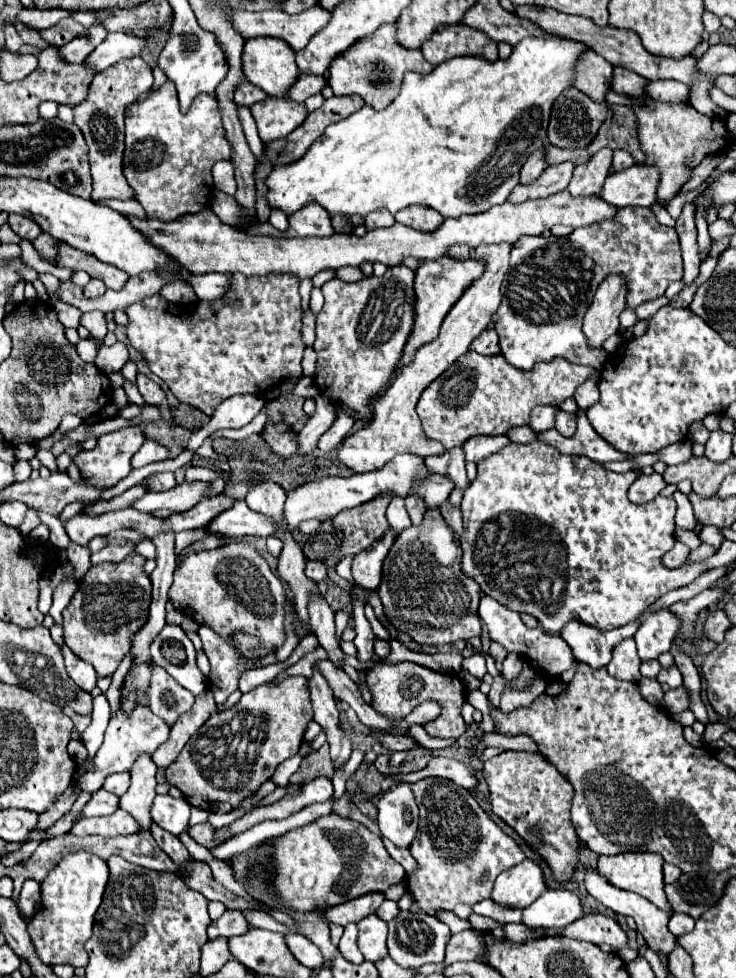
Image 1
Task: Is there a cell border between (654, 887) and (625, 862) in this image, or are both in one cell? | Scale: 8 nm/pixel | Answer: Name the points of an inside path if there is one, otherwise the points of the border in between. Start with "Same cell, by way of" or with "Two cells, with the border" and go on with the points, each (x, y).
Same cell, by way of (635, 880)

